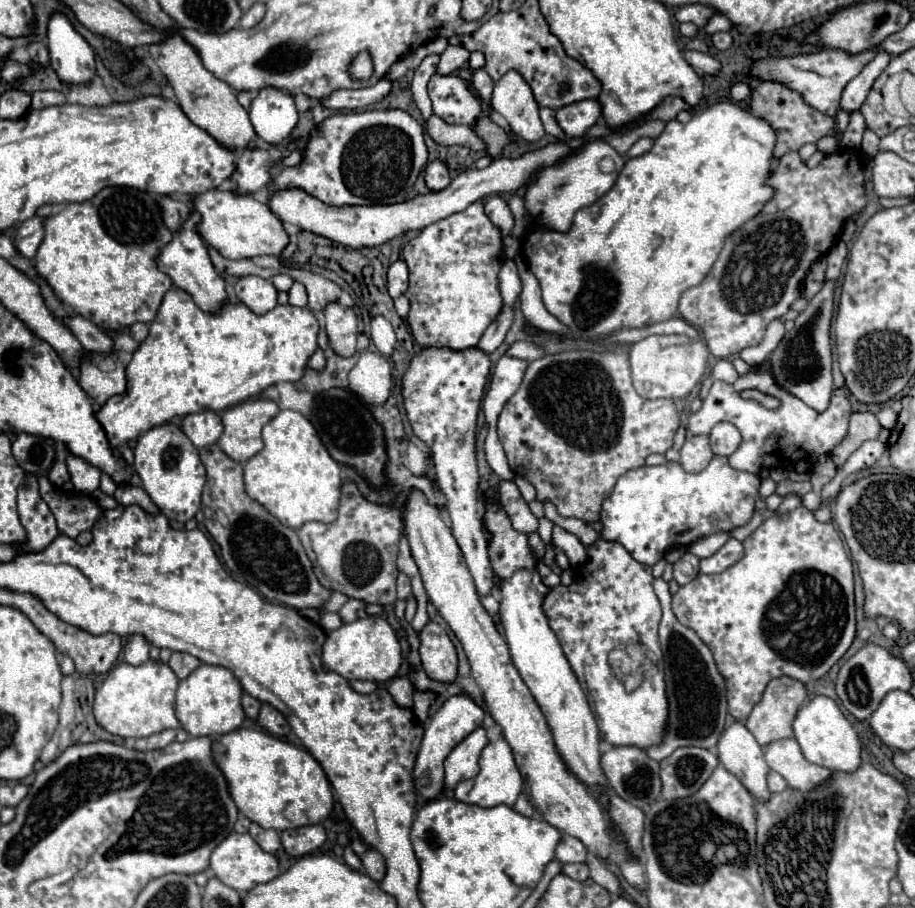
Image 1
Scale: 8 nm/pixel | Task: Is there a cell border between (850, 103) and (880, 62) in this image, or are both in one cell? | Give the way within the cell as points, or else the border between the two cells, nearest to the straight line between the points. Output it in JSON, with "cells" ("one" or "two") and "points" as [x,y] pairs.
{"cells":"one","points":[[854,105],[858,100]]}

